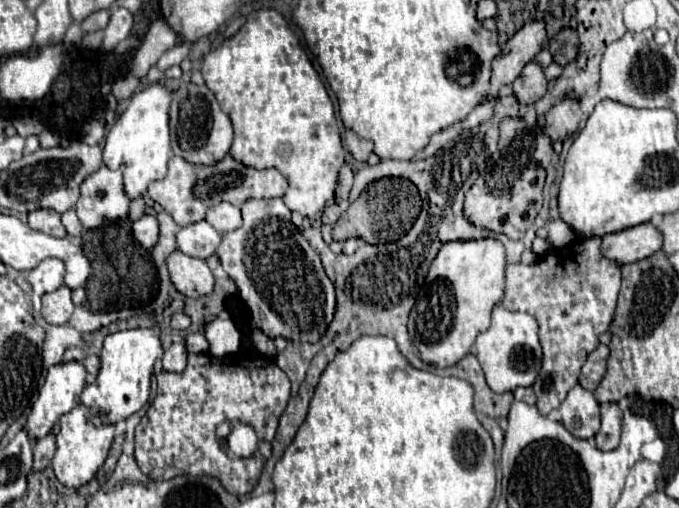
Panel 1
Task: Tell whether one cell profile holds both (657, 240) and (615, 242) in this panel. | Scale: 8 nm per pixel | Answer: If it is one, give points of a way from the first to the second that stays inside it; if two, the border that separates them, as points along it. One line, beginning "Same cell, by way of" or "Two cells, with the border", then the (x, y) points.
Same cell, by way of (635, 245)

